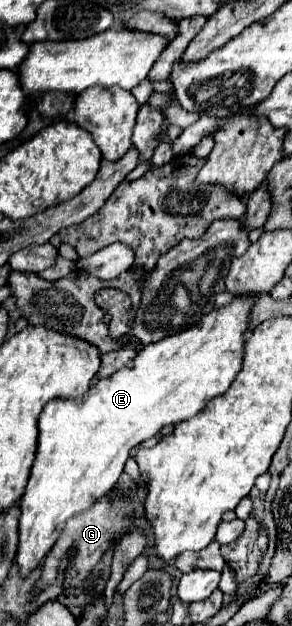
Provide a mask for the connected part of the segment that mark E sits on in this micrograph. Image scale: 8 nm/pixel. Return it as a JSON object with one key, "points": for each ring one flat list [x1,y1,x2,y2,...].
{"points":[[254,294,234,296,228,306,208,312,200,320,200,326,190,326,190,330,182,330,174,336,166,336,154,344,144,346,138,356,130,360,130,366,124,366,112,376,94,382,84,396,54,398,44,406,38,422,38,454,26,484,26,494,22,498,20,544,16,562,24,576,28,576,50,552,70,516,88,510,100,496,114,488,134,446,152,438,166,424,176,424,192,418,206,406,210,398,220,396,226,388,230,388,232,380,242,370,244,332,248,328,250,312,256,300,258,298]]}

